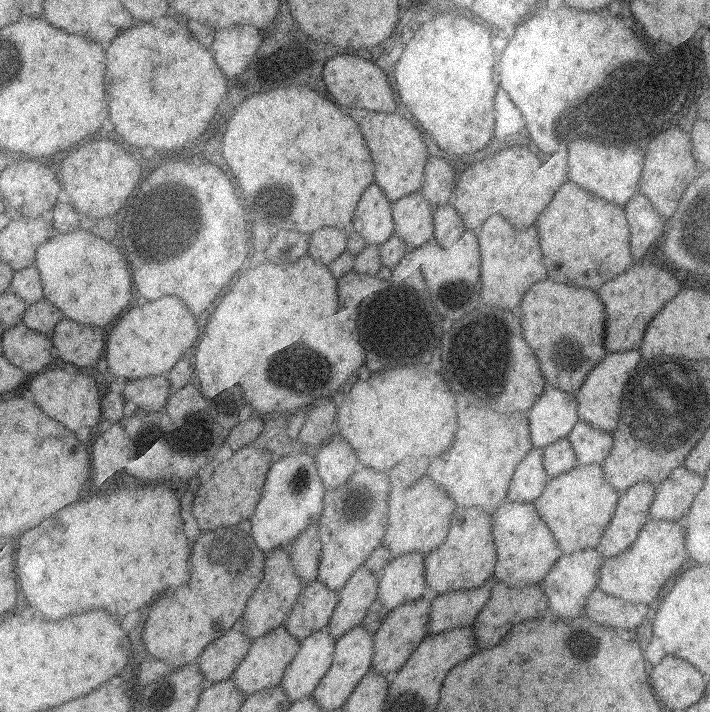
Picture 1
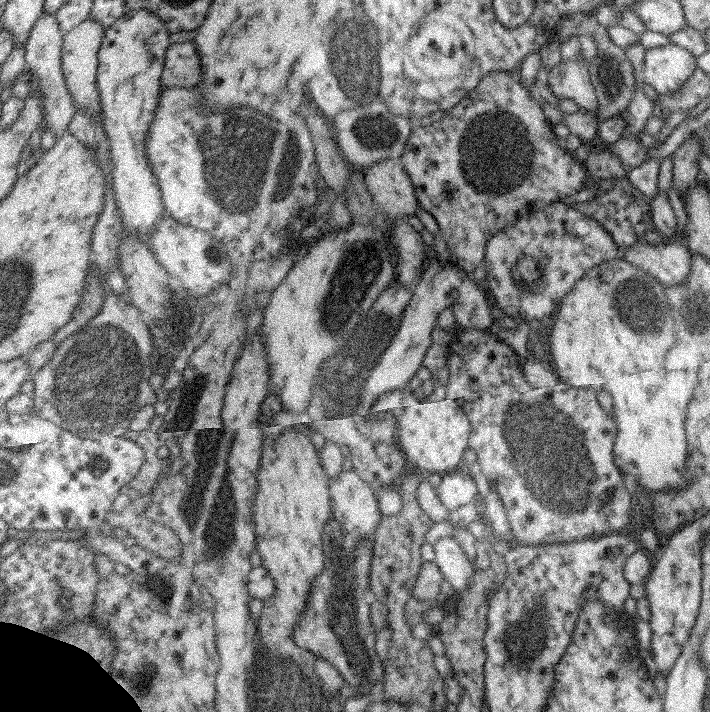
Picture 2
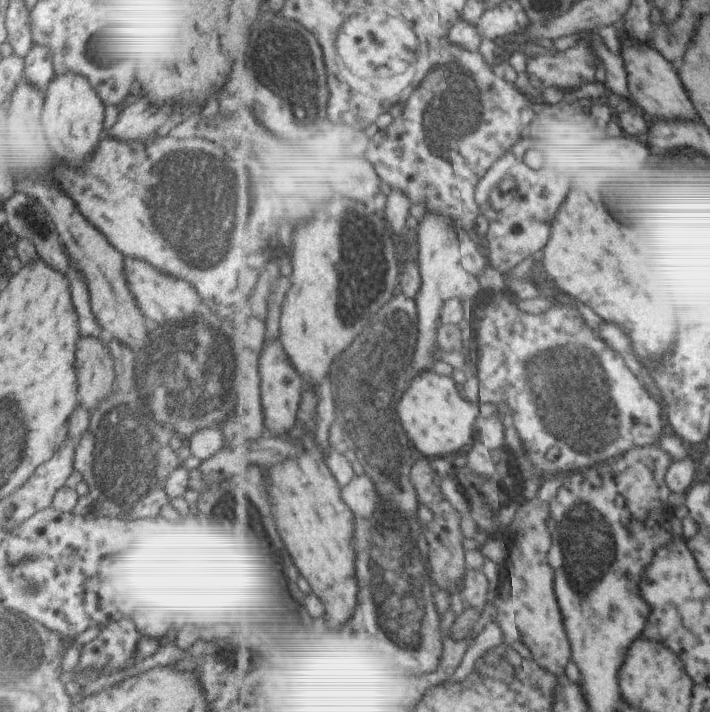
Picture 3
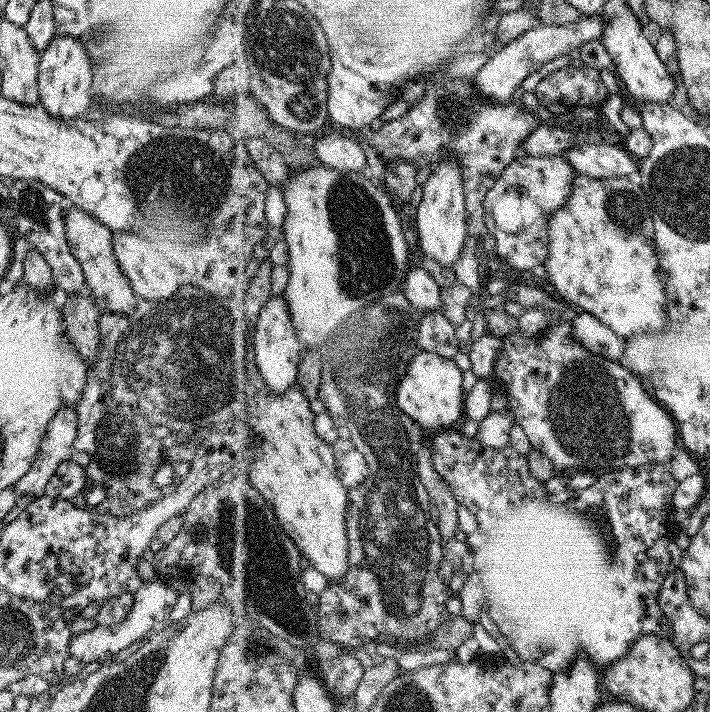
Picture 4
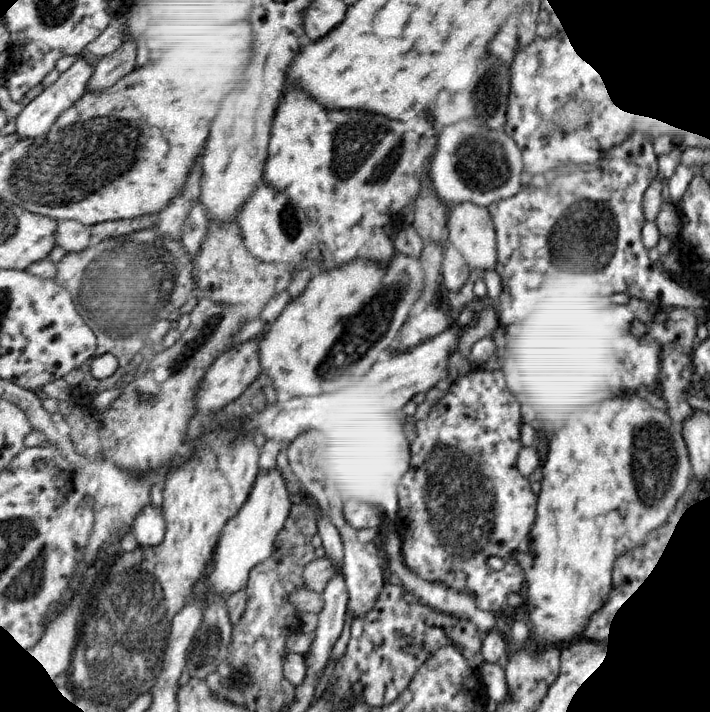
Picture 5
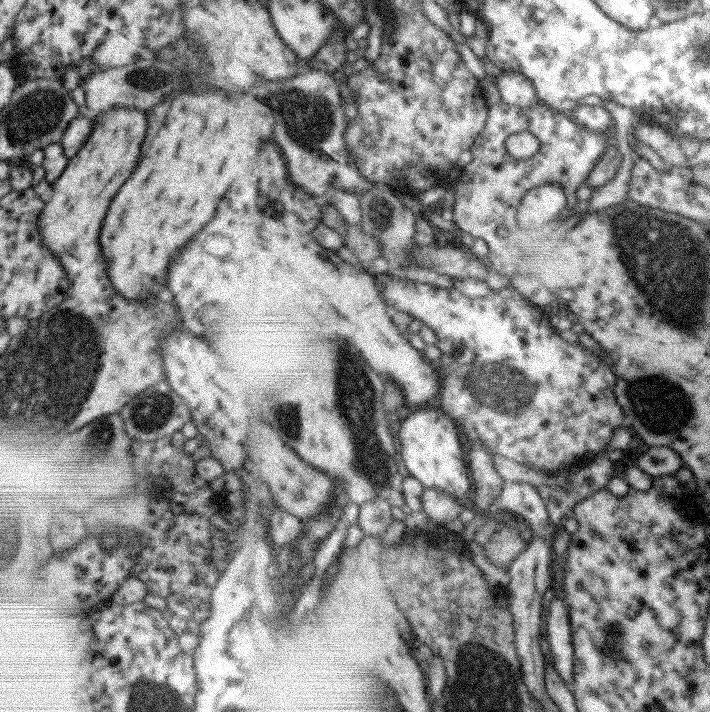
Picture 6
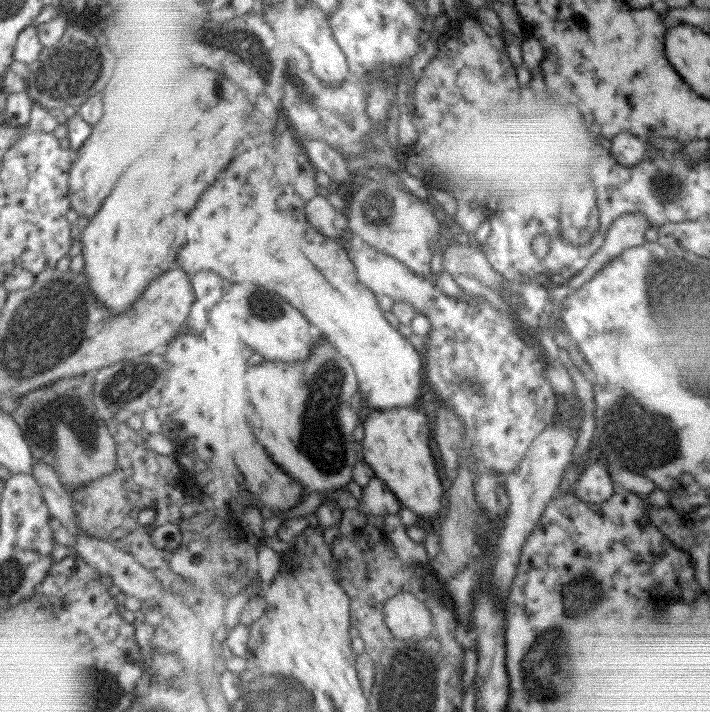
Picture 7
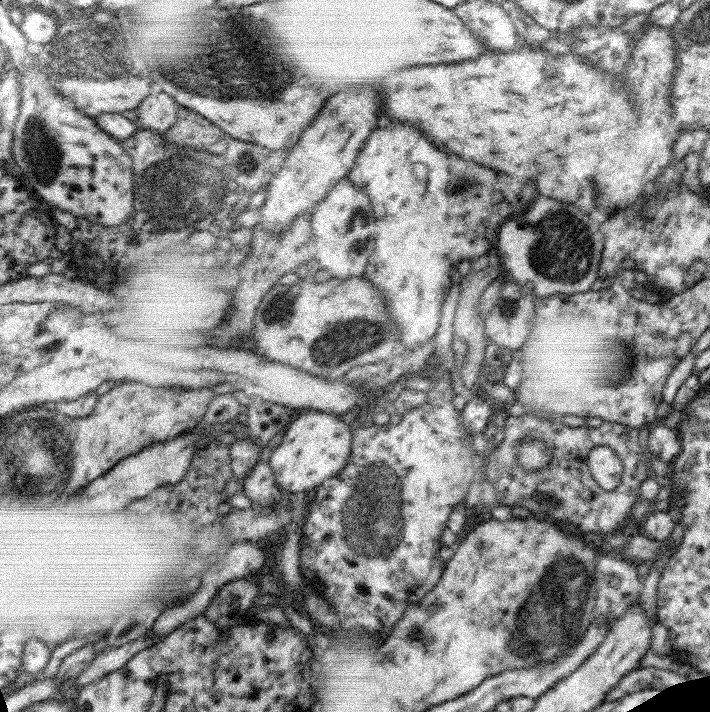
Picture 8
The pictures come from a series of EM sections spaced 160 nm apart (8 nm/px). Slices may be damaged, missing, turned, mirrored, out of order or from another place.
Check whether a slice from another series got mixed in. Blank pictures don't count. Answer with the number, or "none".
1

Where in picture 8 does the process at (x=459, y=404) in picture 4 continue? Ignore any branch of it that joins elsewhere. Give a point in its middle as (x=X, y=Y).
(x=316, y=448)

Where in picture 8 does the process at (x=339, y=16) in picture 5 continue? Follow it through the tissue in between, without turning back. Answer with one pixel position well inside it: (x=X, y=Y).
(x=491, y=25)

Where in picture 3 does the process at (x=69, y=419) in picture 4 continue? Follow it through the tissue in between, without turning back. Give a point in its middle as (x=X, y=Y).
(x=37, y=494)

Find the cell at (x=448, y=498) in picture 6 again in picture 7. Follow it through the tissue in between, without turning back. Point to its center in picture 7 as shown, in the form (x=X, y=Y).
(x=378, y=499)

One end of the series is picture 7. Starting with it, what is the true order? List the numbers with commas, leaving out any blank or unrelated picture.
7, 6, 8, 5, 2, 3, 4

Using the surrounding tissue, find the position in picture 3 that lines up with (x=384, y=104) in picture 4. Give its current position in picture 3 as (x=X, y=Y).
(x=386, y=117)

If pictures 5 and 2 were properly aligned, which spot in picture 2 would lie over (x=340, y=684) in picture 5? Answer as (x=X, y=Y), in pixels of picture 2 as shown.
(x=497, y=658)

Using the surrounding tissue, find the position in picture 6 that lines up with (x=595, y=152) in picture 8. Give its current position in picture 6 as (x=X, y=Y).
(x=227, y=54)

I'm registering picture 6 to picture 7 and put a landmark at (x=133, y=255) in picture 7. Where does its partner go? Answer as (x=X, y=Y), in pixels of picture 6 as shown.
(x=129, y=288)

